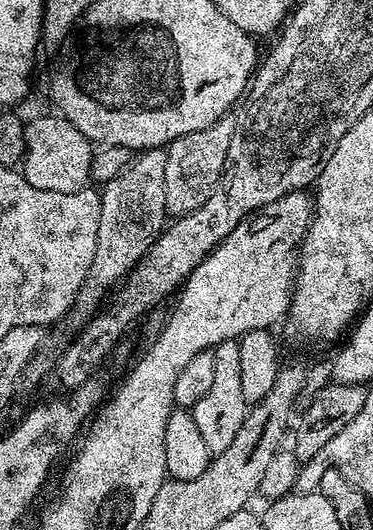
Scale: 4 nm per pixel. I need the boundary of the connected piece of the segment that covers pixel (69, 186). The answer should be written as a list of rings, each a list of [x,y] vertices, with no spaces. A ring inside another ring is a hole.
[[[36,117],[24,126],[24,178],[38,191],[73,193],[85,188],[90,181],[90,163],[94,152],[93,142],[78,131],[65,117]]]

